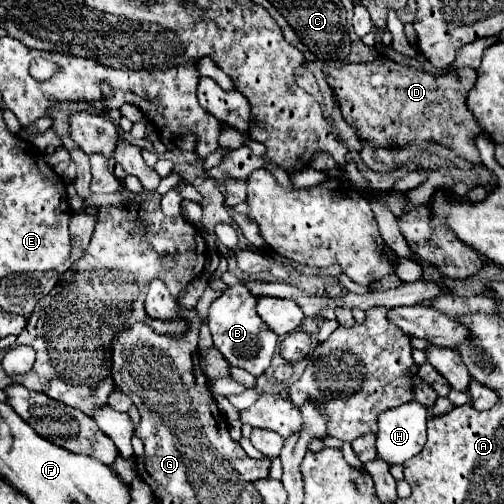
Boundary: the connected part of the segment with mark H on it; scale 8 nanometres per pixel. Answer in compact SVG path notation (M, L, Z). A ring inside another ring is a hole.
M416 400L390 408L378 416L376 450L388 464L404 464L426 444L428 408Z

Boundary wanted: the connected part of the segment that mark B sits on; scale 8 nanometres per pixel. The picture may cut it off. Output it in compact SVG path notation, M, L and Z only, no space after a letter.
M242 284L228 286L224 290L224 294L210 304L208 314L210 314L210 322L208 322L210 332L212 332L216 348L222 352L222 356L232 366L240 366L254 376L260 376L262 372L266 372L266 368L270 366L272 354L278 346L278 336L274 332L270 332L270 328L266 328L266 324L262 324L262 318L258 318L256 298L250 294L250 290Z

